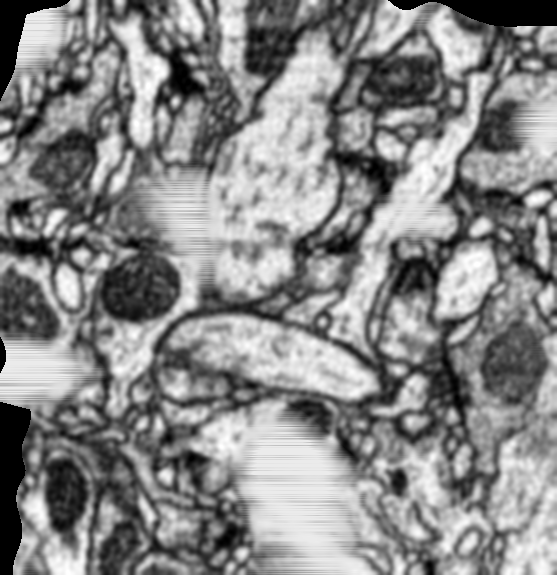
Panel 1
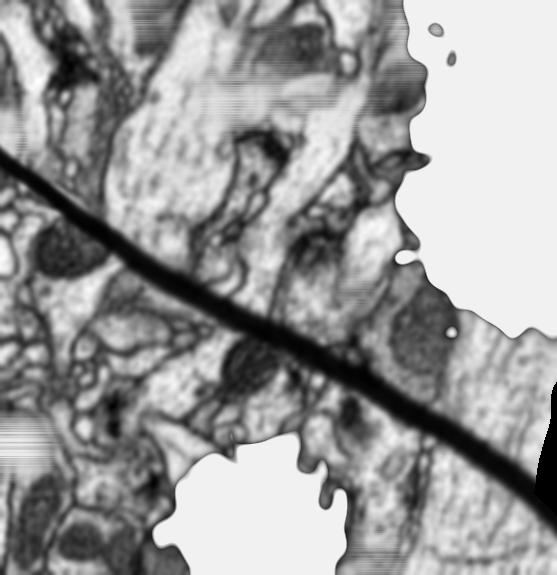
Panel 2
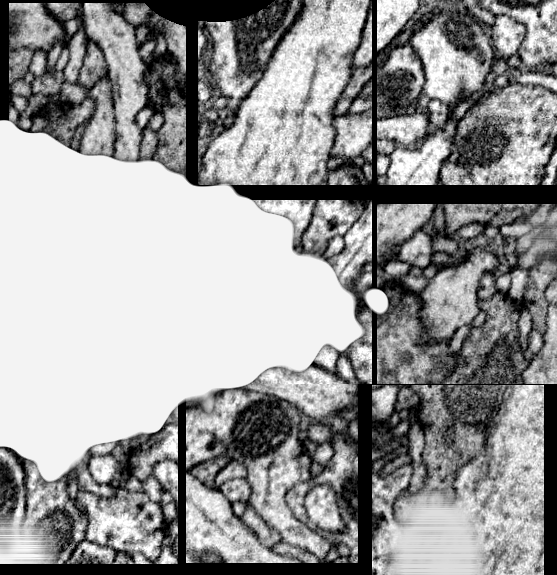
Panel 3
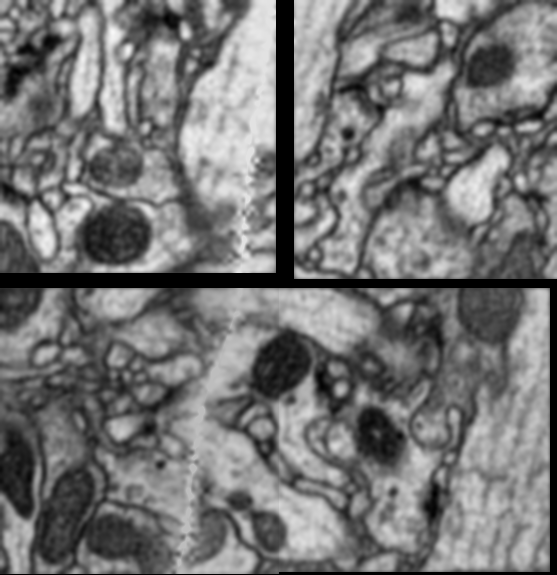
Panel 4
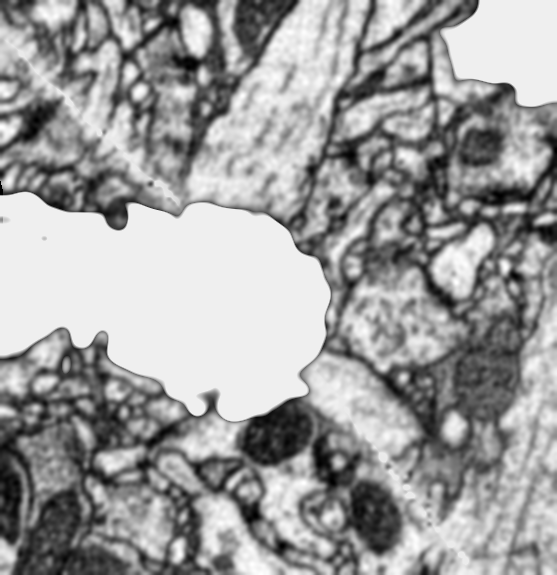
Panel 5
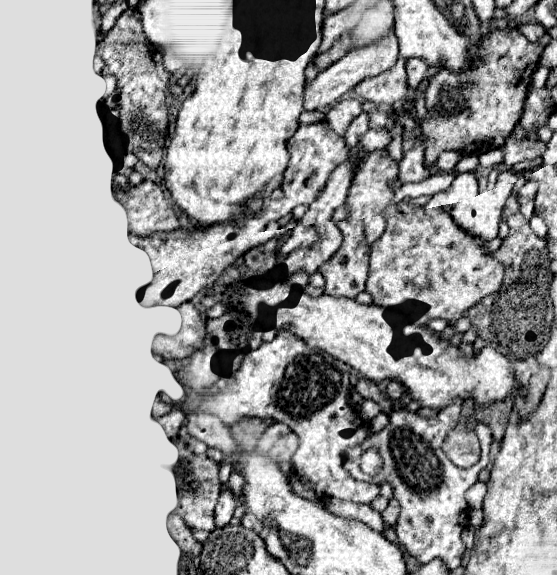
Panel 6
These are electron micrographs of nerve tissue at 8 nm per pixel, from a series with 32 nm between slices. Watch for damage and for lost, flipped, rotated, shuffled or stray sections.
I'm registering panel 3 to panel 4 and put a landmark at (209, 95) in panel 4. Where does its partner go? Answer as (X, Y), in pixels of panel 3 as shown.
(224, 156)

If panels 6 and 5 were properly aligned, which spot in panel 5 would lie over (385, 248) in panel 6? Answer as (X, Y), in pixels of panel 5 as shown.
(360, 294)

